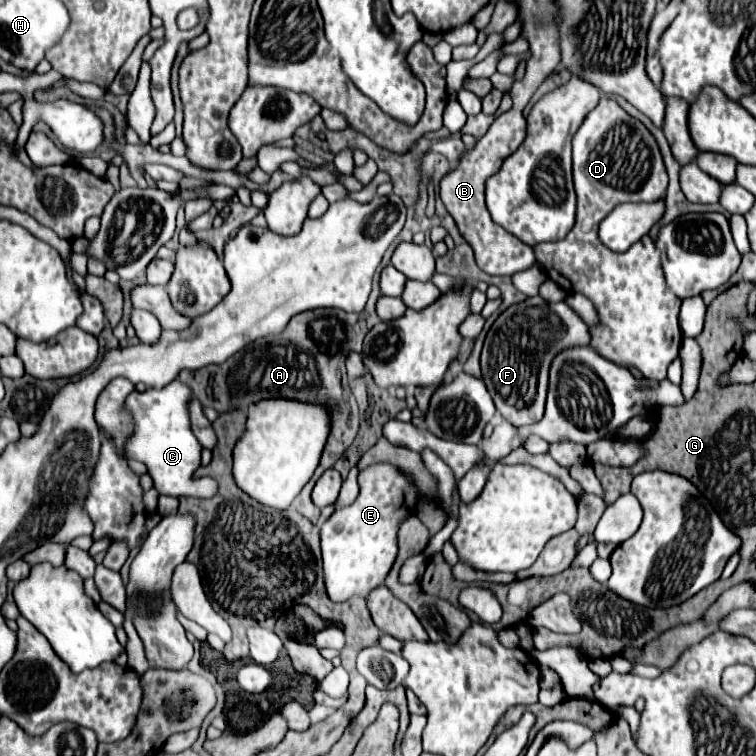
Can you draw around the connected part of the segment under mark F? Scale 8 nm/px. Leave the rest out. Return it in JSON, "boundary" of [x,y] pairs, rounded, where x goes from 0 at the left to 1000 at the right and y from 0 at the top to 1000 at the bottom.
{"boundary":[[[713,390],[694,396],[692,401],[676,403],[668,409],[657,425],[652,427],[649,438],[642,446],[639,464],[636,464],[636,493],[644,517],[649,520],[657,544],[676,560],[676,562],[702,562],[718,552],[721,544],[721,522],[726,507],[726,485],[734,467],[745,462],[755,462],[761,456],[779,456],[779,435],[771,422],[750,403],[750,401],[726,401]]]}

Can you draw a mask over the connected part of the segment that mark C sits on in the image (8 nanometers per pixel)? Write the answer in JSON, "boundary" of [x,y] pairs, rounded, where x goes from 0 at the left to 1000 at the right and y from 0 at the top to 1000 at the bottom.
{"boundary":[[[237,501],[213,515],[194,515],[189,520],[176,517],[165,528],[165,544],[176,554],[176,573],[165,586],[165,604],[192,612],[194,626],[213,655],[274,660],[287,652],[288,640],[278,631],[255,634],[258,620],[266,615],[266,589],[258,583],[250,560],[247,533],[253,530],[253,522],[253,515]]]}

